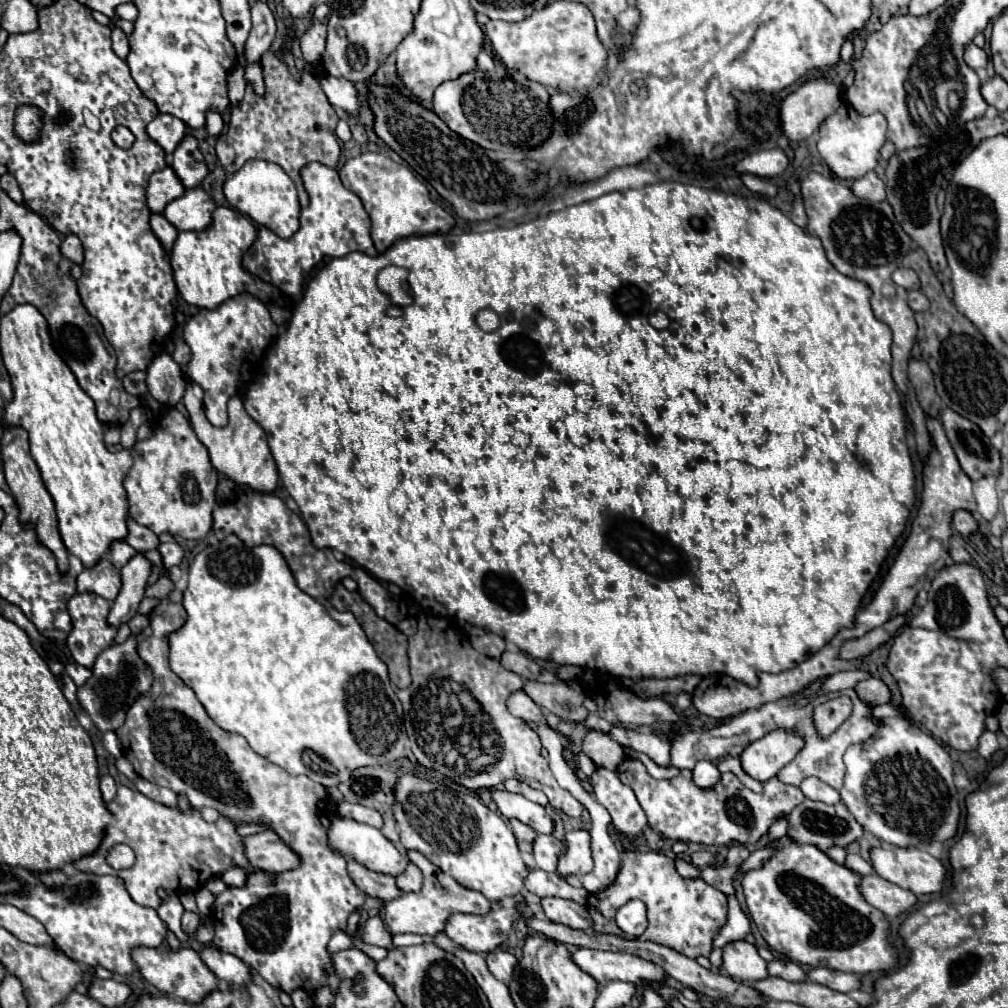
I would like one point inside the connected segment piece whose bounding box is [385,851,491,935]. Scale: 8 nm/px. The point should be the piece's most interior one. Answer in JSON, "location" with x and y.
{"location":[425,913]}

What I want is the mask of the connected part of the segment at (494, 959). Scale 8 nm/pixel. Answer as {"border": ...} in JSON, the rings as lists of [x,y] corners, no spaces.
{"border":[[[495,951],[487,953],[487,967],[489,971],[503,983],[509,983],[513,977],[513,967],[517,965],[517,959],[509,951]]]}

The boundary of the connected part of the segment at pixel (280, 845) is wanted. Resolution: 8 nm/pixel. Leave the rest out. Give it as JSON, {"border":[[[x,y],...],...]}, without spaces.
{"border":[[[263,831],[245,837],[245,853],[253,867],[267,873],[283,873],[299,867],[299,855],[287,847],[287,843],[275,831]]]}

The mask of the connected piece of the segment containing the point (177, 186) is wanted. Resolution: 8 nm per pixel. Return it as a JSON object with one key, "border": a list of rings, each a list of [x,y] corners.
{"border":[[[171,167],[153,173],[149,179],[149,187],[147,187],[149,211],[163,213],[165,203],[169,203],[169,199],[177,199],[177,195],[181,195],[181,191],[185,191],[185,189]]]}

